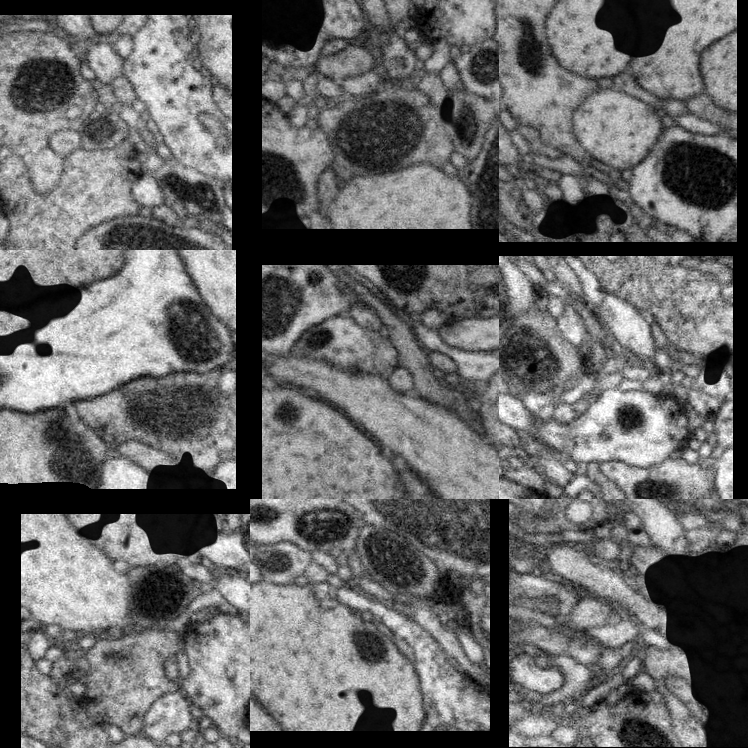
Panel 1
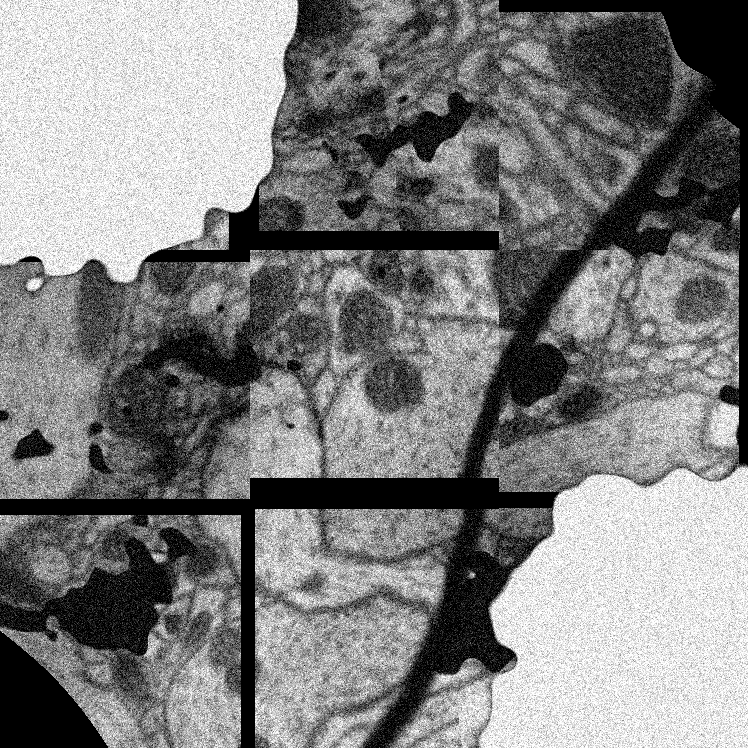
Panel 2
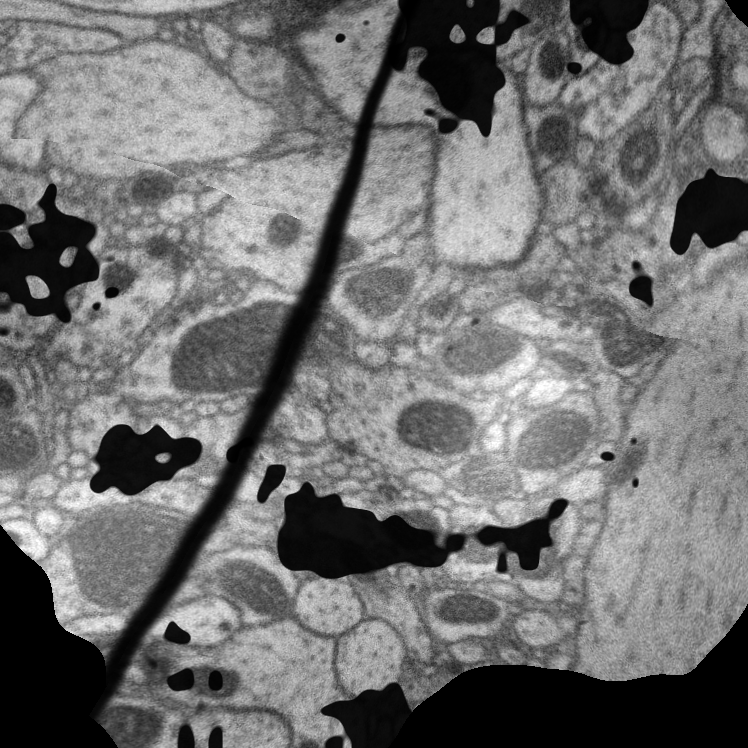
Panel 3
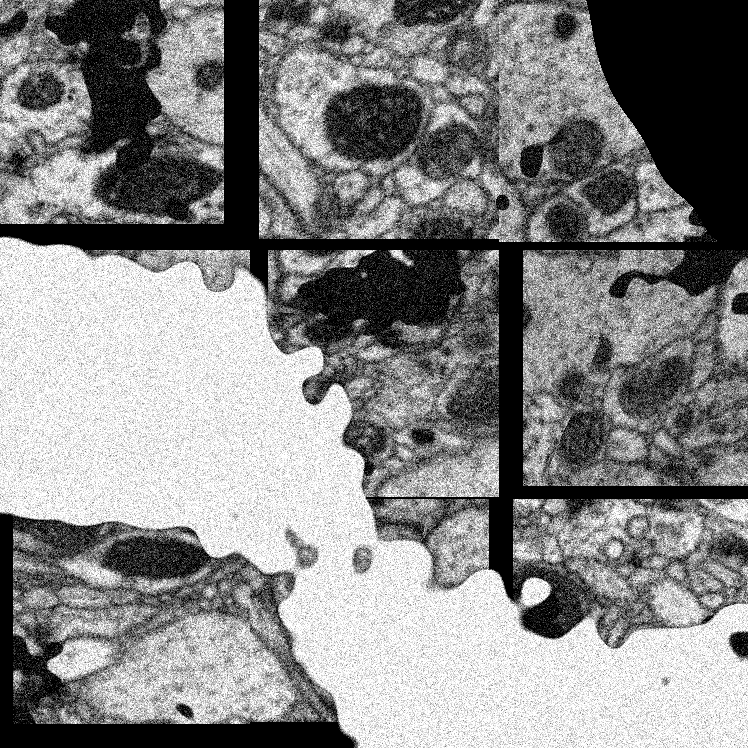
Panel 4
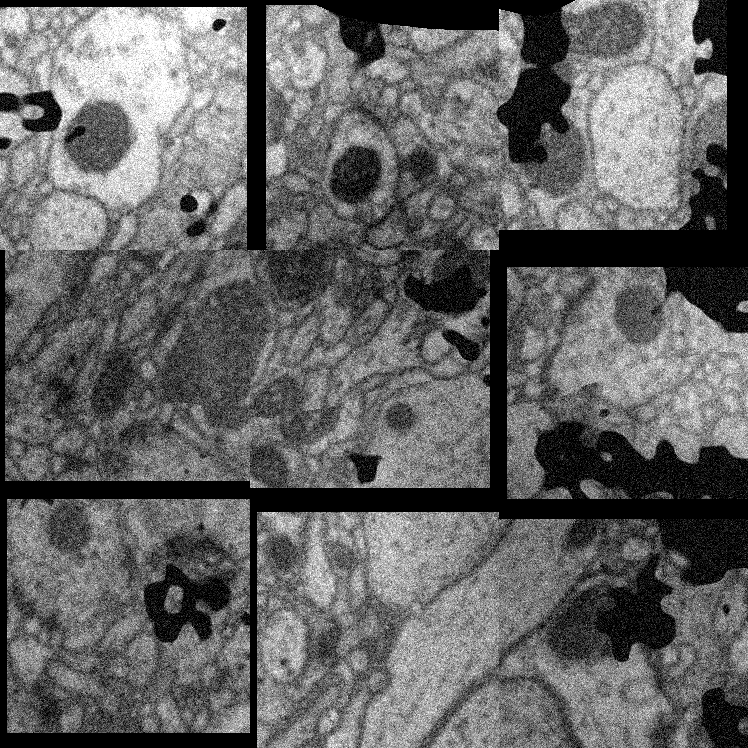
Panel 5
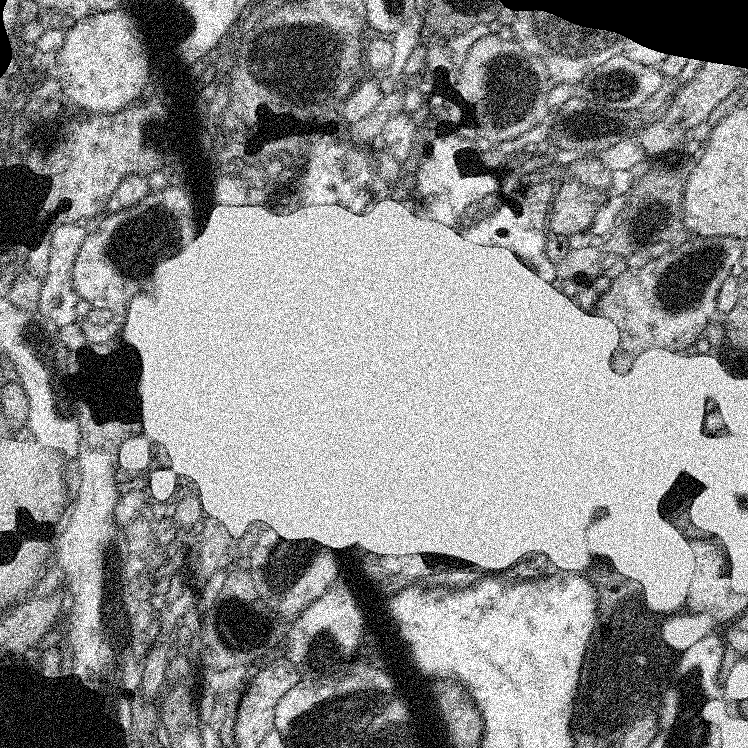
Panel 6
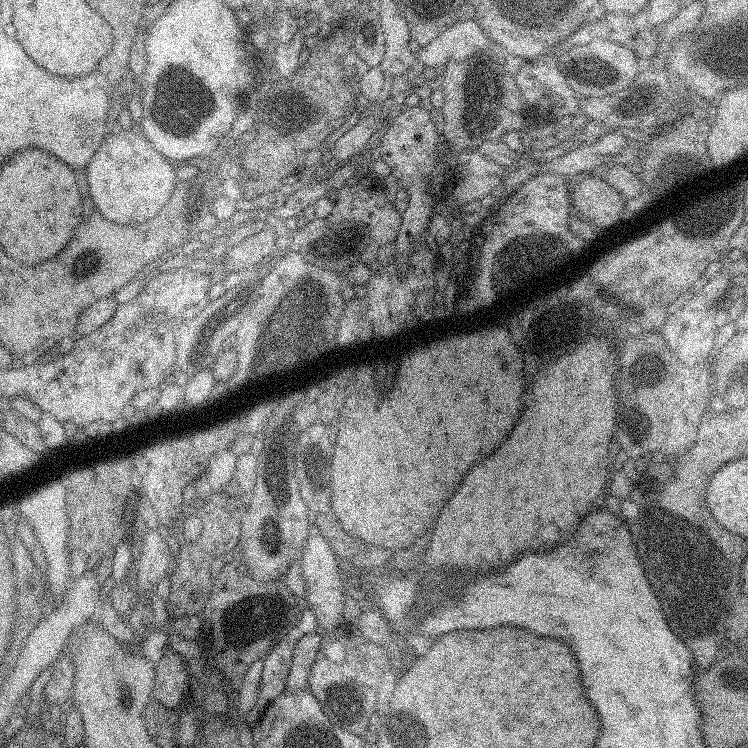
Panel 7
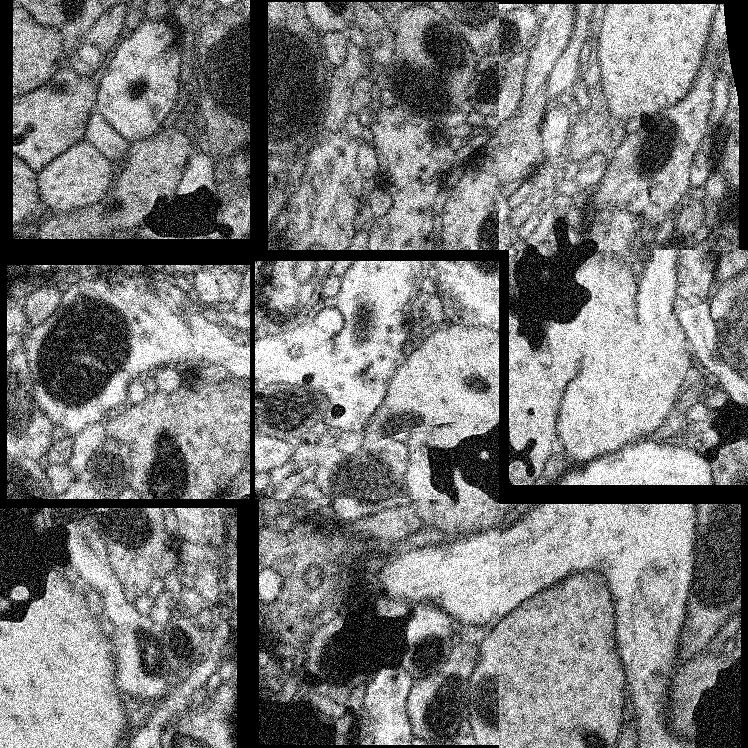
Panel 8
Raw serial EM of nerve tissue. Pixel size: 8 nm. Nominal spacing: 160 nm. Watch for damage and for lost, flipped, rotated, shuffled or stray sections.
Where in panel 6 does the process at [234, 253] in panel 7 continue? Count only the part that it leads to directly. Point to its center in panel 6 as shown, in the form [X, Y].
[228, 197]

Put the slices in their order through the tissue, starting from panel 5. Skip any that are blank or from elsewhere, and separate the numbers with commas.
5, 1, 7, 6, 8, 4, 3, 2

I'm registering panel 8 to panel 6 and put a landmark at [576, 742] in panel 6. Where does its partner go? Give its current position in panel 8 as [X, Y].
[702, 616]

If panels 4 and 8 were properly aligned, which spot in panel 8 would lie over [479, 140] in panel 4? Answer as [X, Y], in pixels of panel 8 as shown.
[22, 450]

